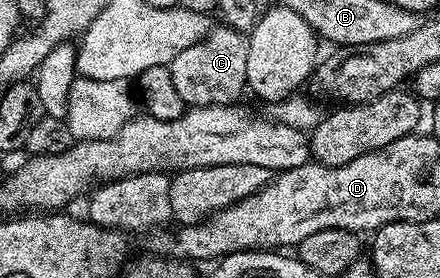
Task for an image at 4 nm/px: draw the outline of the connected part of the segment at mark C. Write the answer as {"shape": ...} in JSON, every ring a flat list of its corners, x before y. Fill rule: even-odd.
{"shape":[[217,24,210,29,203,40,191,44,191,48,183,48,179,56,168,65,171,81,179,96,183,96,186,107,195,106,227,106,238,101,247,87,247,46,246,39,238,30,230,26]]}

